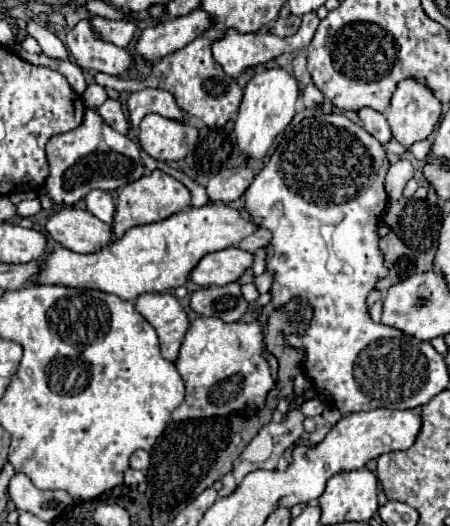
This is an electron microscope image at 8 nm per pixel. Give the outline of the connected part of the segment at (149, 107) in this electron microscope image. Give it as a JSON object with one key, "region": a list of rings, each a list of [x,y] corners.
{"region":[[[141,89],[129,95],[127,99],[127,109],[129,109],[129,121],[131,127],[137,131],[139,123],[143,121],[143,117],[147,113],[159,113],[163,117],[171,117],[171,119],[179,119],[183,121],[183,113],[177,107],[175,99],[171,97],[171,93],[163,91],[163,89]]]}

